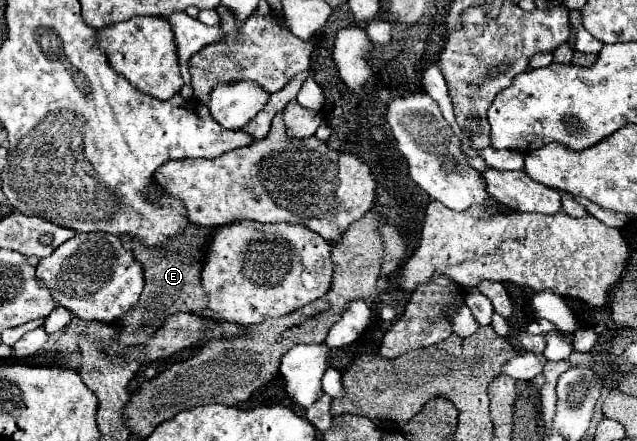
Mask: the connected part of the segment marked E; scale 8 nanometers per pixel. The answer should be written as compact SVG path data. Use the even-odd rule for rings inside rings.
M193 224L181 234L181 238L175 238L173 242L169 242L167 254L161 254L159 250L149 250L137 242L131 242L131 252L145 272L145 288L139 302L125 314L125 318L119 318L113 322L113 326L119 330L117 342L121 346L145 344L151 338L151 334L157 332L161 322L165 322L171 314L201 312L207 308L207 298L205 298L205 292L201 290L199 276L201 276L203 260L213 234L215 234L215 228L205 228L205 226L201 228Z

